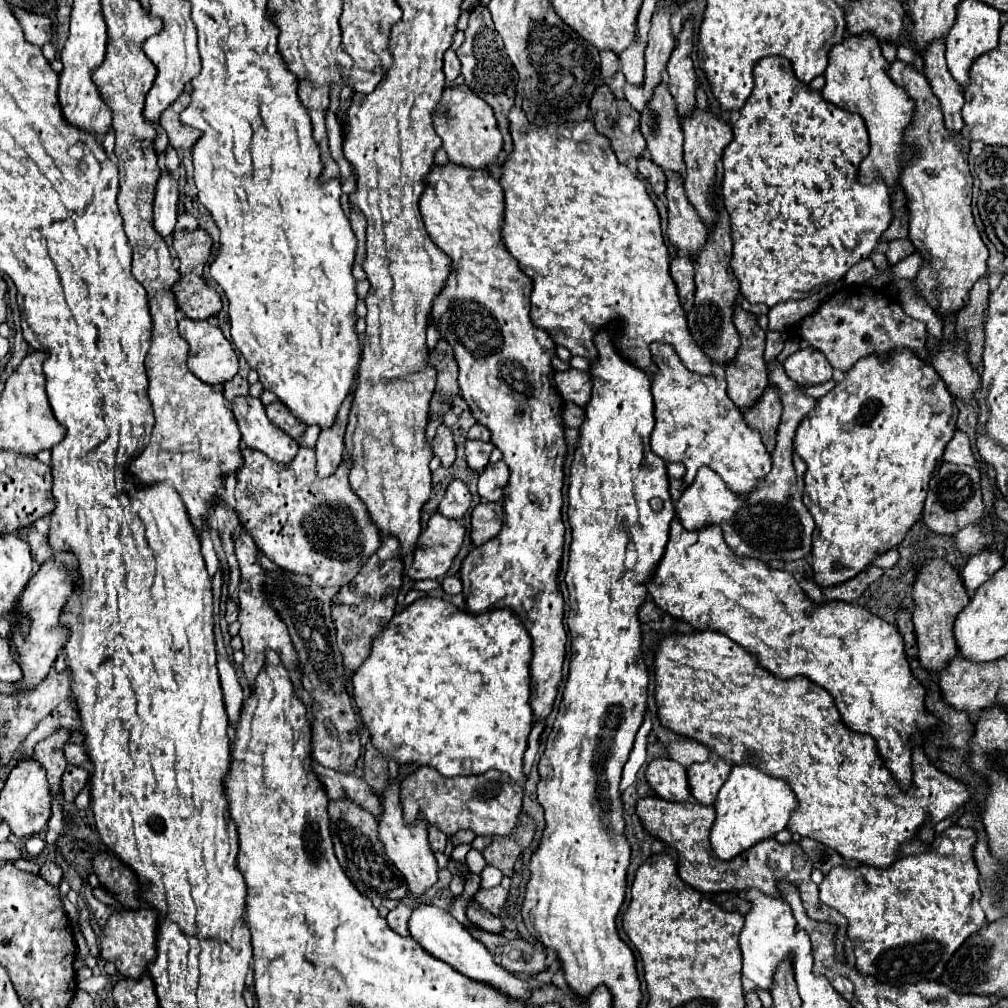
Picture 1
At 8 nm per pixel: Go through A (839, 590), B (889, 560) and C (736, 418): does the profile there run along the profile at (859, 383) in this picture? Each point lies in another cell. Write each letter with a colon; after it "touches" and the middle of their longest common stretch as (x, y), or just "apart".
A: touches (846, 579)
B: touches (883, 553)
C: apart

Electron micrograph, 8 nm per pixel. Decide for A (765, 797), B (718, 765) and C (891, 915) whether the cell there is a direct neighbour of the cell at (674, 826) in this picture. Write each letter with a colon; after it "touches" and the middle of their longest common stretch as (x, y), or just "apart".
A: touches (734, 855)
B: touches (702, 803)
C: touches (834, 909)

